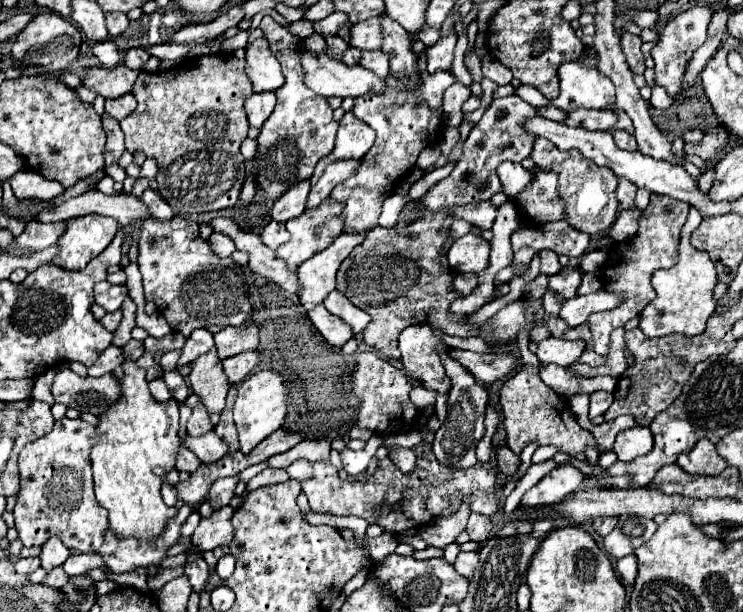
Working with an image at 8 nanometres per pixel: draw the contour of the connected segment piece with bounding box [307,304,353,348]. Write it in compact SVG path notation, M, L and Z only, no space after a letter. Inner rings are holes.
M317 304L307 314L309 314L309 320L315 324L315 328L323 334L323 338L335 348L341 348L353 336L351 328L341 318L327 312L327 308L323 304Z

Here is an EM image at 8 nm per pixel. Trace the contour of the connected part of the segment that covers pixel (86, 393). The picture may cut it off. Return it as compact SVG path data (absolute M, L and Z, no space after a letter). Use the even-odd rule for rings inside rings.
M63 368L53 380L51 394L55 402L65 404L67 408L101 416L111 404L119 400L121 388L119 380L113 374L105 374L99 378L81 378L75 372Z

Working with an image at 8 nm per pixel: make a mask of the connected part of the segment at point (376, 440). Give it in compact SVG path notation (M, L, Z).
M371 436L371 440L367 442L367 446L359 452L353 452L349 448L345 448L341 452L341 462L343 462L343 468L347 470L349 476L357 476L357 474L363 474L371 462L371 456L375 454L375 450L381 446L383 442L383 436Z

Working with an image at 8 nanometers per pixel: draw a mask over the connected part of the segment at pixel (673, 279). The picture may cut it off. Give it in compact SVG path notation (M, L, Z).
M691 206L689 218L683 226L681 232L681 244L679 244L679 262L673 268L667 270L657 270L653 274L653 288L657 292L657 298L647 304L647 308L639 316L639 328L647 338L655 336L667 336L667 334L683 334L687 338L693 338L705 330L707 318L715 310L715 300L713 300L713 288L717 284L715 276L715 266L707 252L697 250L691 246L689 236L691 232L699 226L703 216L699 214L697 208Z

